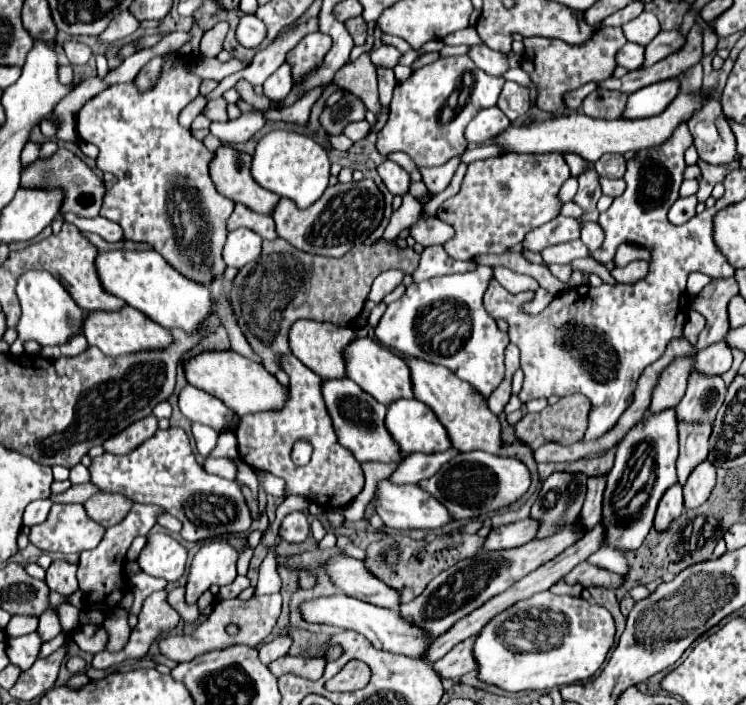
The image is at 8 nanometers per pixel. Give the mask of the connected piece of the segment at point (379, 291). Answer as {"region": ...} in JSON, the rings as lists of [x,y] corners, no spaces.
{"region":[[[395,269],[381,273],[381,275],[373,281],[371,293],[369,293],[367,301],[365,301],[365,309],[369,311],[369,309],[373,309],[377,303],[381,303],[381,299],[383,299],[387,293],[391,293],[391,291],[401,283],[401,279],[403,279],[403,273],[401,273],[401,271],[395,271]]]}

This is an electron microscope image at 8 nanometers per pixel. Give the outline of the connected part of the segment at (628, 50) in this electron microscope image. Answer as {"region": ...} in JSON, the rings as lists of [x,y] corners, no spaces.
{"region":[[[625,43],[623,49],[617,53],[617,65],[633,71],[639,69],[643,63],[643,45],[635,45],[635,43]]]}

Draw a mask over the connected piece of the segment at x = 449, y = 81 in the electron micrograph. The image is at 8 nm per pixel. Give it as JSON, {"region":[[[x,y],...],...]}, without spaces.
{"region":[[[459,55],[459,57],[439,57],[435,63],[425,65],[411,73],[411,77],[403,83],[397,83],[391,99],[391,111],[385,127],[377,133],[377,151],[381,155],[389,155],[391,151],[405,151],[415,161],[417,167],[423,165],[439,165],[461,151],[467,149],[467,141],[463,137],[463,131],[467,123],[485,107],[491,107],[497,103],[497,97],[501,93],[505,79],[487,75],[483,69],[479,69],[471,57]]]}

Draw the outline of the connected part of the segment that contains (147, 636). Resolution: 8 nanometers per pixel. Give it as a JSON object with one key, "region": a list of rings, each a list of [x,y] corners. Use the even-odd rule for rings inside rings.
{"region":[[[167,591],[151,593],[143,601],[143,609],[139,613],[139,623],[131,631],[129,643],[117,653],[109,653],[109,651],[97,653],[95,659],[93,659],[95,669],[109,669],[113,665],[123,663],[125,659],[141,659],[141,657],[145,657],[149,647],[161,635],[171,633],[177,627],[179,621],[181,621],[179,613],[167,603]]]}

